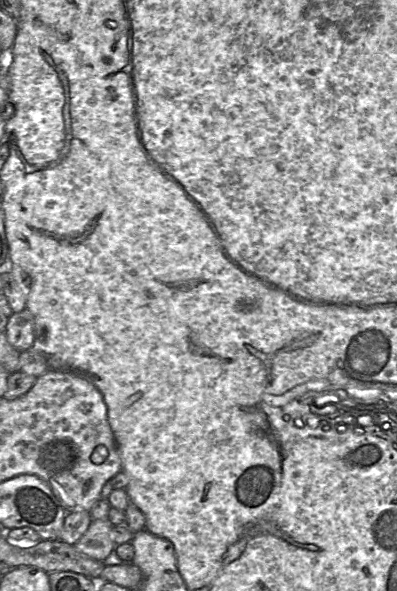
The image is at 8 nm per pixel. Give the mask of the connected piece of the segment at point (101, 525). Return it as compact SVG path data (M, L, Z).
M107 518L92 519L87 531L75 544L76 549L92 559L105 560L116 546L110 537L113 526Z

